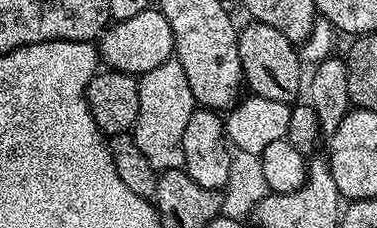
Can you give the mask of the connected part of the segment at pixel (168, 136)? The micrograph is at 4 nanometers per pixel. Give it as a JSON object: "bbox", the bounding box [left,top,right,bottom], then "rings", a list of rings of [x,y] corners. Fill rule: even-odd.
{"bbox":[132,60,196,171],"rings":[[[176,60],[152,68],[152,72],[138,78],[140,88],[140,116],[136,120],[132,137],[134,143],[148,156],[148,164],[156,171],[180,170],[184,167],[184,128],[196,108],[188,76]]]}

